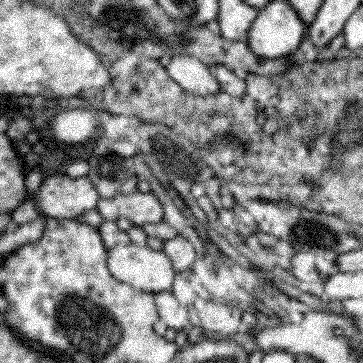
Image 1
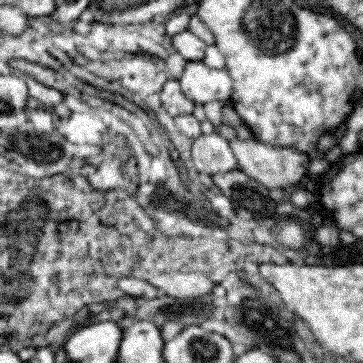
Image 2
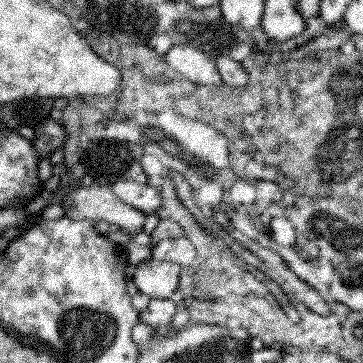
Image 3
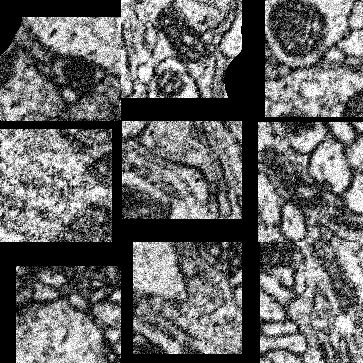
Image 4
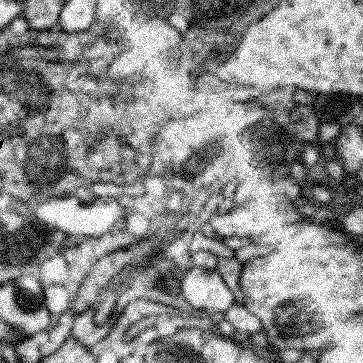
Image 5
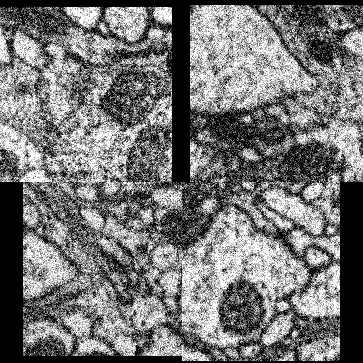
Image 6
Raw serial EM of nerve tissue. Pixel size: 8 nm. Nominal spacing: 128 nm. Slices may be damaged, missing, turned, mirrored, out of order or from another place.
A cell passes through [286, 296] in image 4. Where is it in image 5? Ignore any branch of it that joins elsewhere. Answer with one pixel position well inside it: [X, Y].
[283, 191]

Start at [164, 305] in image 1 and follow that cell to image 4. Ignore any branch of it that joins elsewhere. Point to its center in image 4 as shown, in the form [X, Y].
[356, 44]

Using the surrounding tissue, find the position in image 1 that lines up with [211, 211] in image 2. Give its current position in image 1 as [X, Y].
[154, 148]

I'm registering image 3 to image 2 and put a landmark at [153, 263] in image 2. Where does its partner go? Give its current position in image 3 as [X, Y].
[214, 106]

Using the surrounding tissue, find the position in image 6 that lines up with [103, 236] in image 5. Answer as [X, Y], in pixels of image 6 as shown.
[122, 228]

